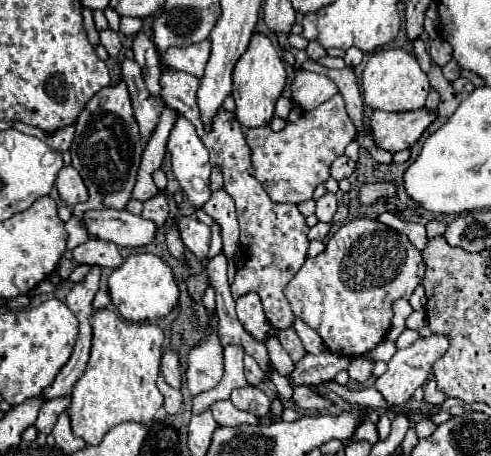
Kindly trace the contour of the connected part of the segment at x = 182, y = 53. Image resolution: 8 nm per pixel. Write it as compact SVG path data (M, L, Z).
M203 40L199 44L191 44L187 48L169 48L161 60L169 64L173 70L181 70L187 74L193 74L197 78L203 76L203 70L207 66L211 52L211 42Z

